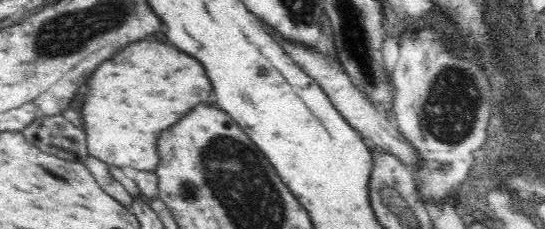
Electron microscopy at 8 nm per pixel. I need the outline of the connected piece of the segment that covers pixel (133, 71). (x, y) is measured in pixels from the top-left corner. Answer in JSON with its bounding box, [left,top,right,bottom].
[81,42,214,171]

